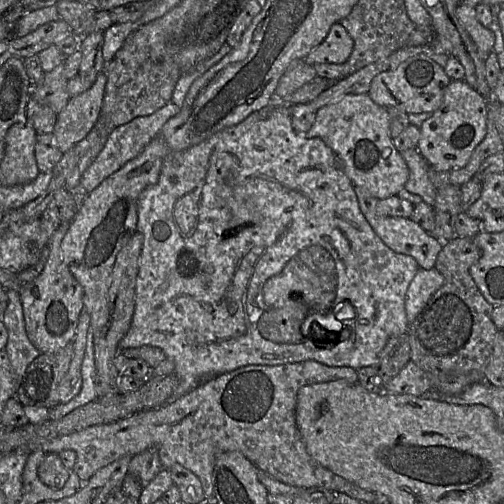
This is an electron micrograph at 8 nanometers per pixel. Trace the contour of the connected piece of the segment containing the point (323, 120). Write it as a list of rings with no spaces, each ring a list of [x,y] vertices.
[[[347,94],[339,100],[321,107],[317,110],[315,120],[305,136],[322,139],[336,154],[341,168],[351,183],[377,199],[397,195],[408,180],[409,169],[390,136],[387,109],[376,104],[368,94]]]

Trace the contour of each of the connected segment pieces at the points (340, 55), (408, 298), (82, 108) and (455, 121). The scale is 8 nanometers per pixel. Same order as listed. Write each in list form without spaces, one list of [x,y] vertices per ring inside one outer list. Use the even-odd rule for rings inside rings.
[[[334,23],[326,38],[314,47],[304,61],[309,65],[316,63],[345,63],[354,48],[354,41],[345,27],[340,23]]]
[[[435,267],[429,270],[418,269],[409,284],[405,296],[405,311],[408,327],[443,283],[443,276]]]
[[[99,73],[93,85],[83,93],[71,97],[57,115],[53,135],[63,154],[94,128],[102,107],[106,83],[106,74]]]
[[[464,79],[451,80],[446,87],[439,108],[423,121],[418,152],[437,171],[449,171],[464,167],[476,146],[484,139],[487,132],[488,104],[485,98],[471,87]]]

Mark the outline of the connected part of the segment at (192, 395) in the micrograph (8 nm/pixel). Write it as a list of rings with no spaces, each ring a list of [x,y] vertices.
[[[314,360],[287,363],[274,366],[248,365],[232,372],[206,378],[198,387],[192,389],[172,402],[158,408],[135,413],[121,420],[93,425],[83,430],[59,438],[46,440],[39,445],[27,446],[28,453],[42,450],[46,454],[73,450],[77,454],[72,469],[82,482],[87,482],[98,470],[118,460],[122,456],[135,456],[154,447],[159,452],[163,469],[180,464],[193,472],[201,481],[206,500],[213,501],[213,470],[218,453],[239,451],[258,469],[273,478],[291,486],[307,489],[324,489],[370,503],[378,502],[377,495],[364,490],[319,464],[308,452],[296,424],[297,394],[300,388],[331,381],[358,383],[357,370],[350,367],[332,367]]]

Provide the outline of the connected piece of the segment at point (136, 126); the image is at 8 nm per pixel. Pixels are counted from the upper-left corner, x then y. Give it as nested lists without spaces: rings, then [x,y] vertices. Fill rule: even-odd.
[[[172,101],[148,116],[136,117],[130,122],[115,128],[109,135],[103,149],[82,174],[79,190],[89,193],[105,178],[122,168],[128,161],[138,156],[149,142],[161,131],[163,125],[180,111],[180,106]]]

